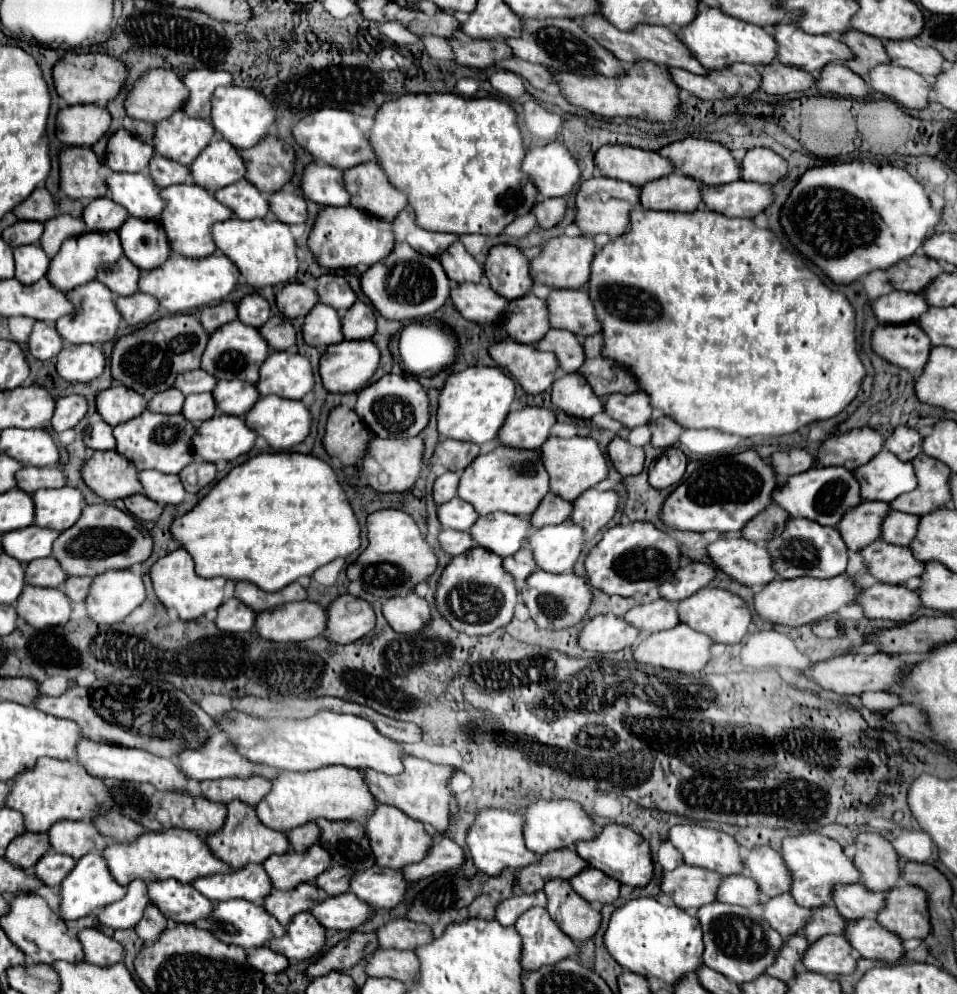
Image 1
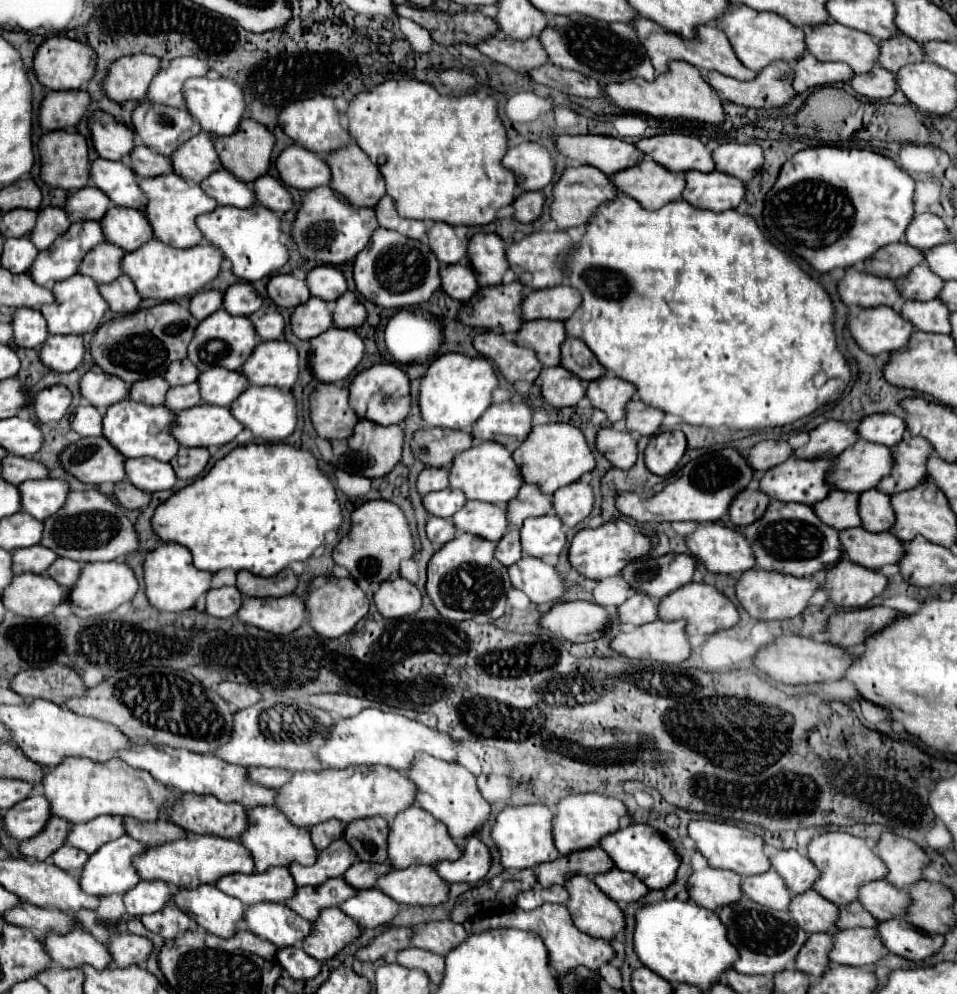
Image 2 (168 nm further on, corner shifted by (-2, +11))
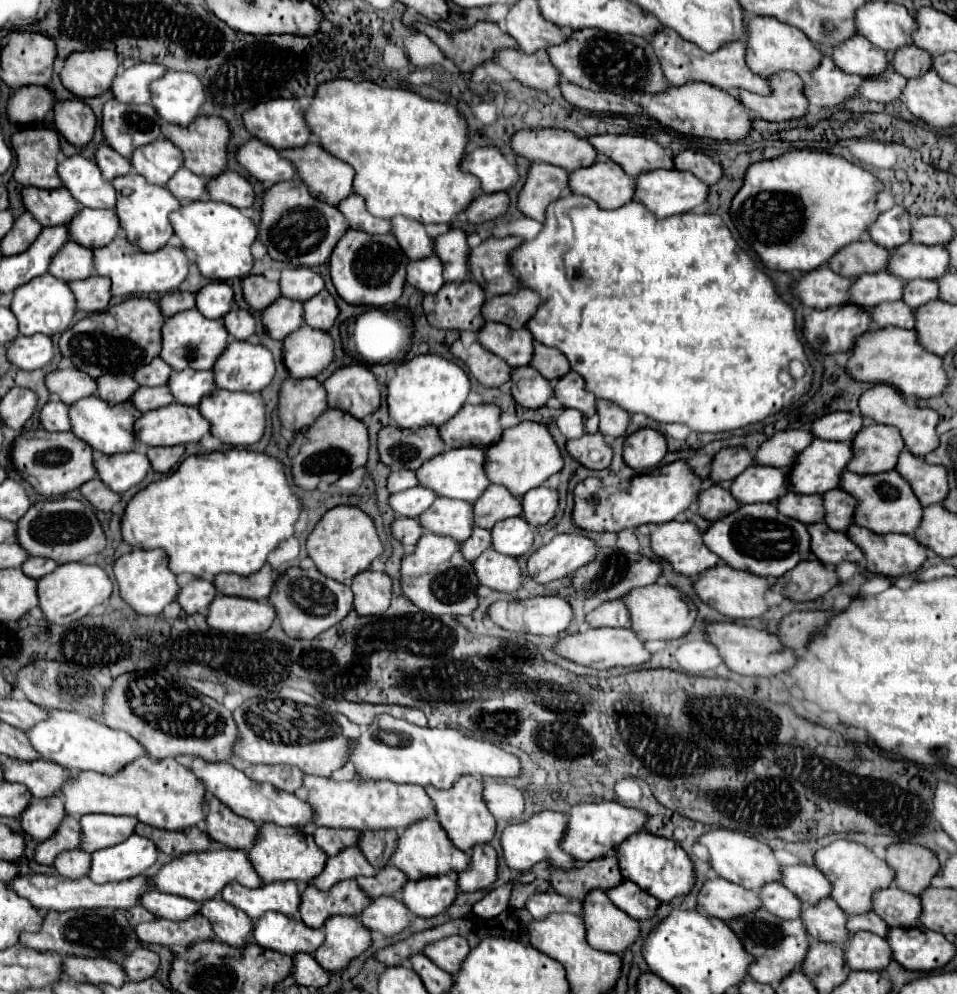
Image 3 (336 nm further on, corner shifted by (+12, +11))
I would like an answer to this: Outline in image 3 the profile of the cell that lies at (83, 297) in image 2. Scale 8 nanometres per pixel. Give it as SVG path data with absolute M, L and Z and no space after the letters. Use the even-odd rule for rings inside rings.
M40 275L38 279L32 279L24 287L18 287L12 297L10 311L18 319L20 335L56 335L64 333L70 327L70 321L76 313L76 299L68 287L68 283L52 277L52 275Z

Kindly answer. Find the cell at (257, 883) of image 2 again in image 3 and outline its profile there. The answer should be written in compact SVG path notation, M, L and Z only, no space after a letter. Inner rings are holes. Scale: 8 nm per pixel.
M292 881L270 883L258 889L248 889L240 883L230 883L228 887L224 887L222 897L226 903L242 909L252 919L258 919L268 911L294 917L300 907L300 893L296 883Z

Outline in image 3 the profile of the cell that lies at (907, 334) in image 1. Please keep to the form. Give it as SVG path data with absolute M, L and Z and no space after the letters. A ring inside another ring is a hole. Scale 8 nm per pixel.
M846 303L824 311L812 309L812 313L804 317L802 335L812 351L836 355L852 349L854 337L870 331L870 325L872 317L866 309Z

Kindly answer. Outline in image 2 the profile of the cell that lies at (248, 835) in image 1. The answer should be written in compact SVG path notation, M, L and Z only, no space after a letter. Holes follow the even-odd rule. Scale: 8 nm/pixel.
M262 805L248 807L246 815L248 815L248 829L242 833L240 843L252 853L256 871L266 871L270 865L288 867L292 861L298 861L302 865L312 865L316 861L316 849L310 841L308 829L294 827L276 807L262 807Z

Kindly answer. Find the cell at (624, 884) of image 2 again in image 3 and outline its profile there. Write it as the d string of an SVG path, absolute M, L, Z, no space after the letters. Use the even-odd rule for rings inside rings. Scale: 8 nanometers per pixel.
M624 881L606 893L618 909L628 913L636 921L652 919L656 915L656 909L660 907L660 901L656 897L648 895L644 889L640 889L632 881Z

